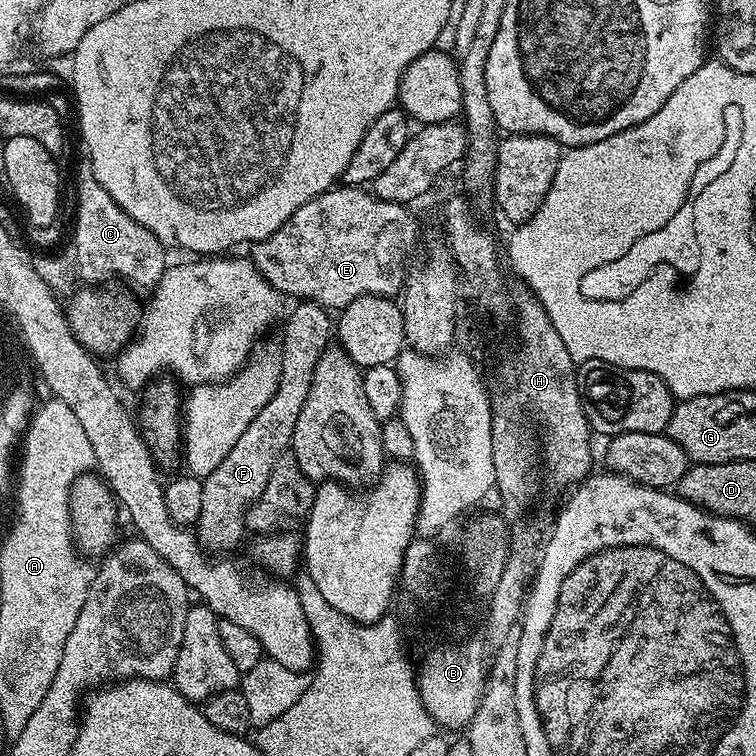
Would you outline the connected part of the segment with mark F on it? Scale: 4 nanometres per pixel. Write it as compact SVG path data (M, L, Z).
M311 302L297 303L297 308L292 313L287 313L288 321L284 324L284 345L280 348L278 363L280 366L280 381L274 390L274 398L254 414L254 422L242 430L238 442L234 442L230 454L222 458L222 463L208 476L203 477L202 486L202 512L198 514L198 522L194 525L197 540L201 548L209 554L228 554L231 548L240 544L240 539L246 536L244 519L248 508L266 490L270 482L270 474L274 470L274 462L283 452L289 451L294 426L298 422L298 414L302 414L302 406L306 406L306 394L310 394L310 382L314 378L314 368L318 366L318 358L326 351L334 340L334 316L329 309L320 304Z

